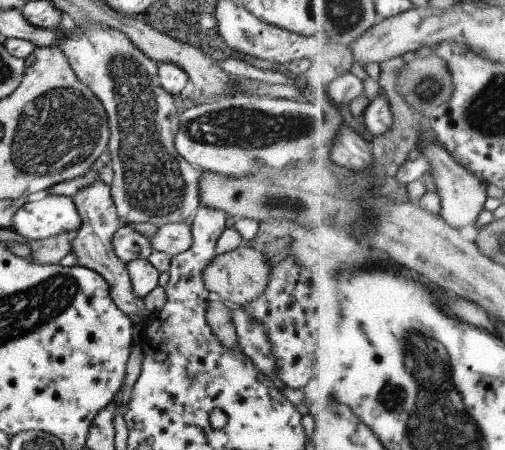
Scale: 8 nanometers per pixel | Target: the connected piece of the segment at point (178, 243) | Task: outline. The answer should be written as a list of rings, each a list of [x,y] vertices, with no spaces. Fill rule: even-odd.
[[[170,223],[158,228],[147,238],[152,251],[170,254],[175,257],[191,245],[190,228],[184,223]]]

